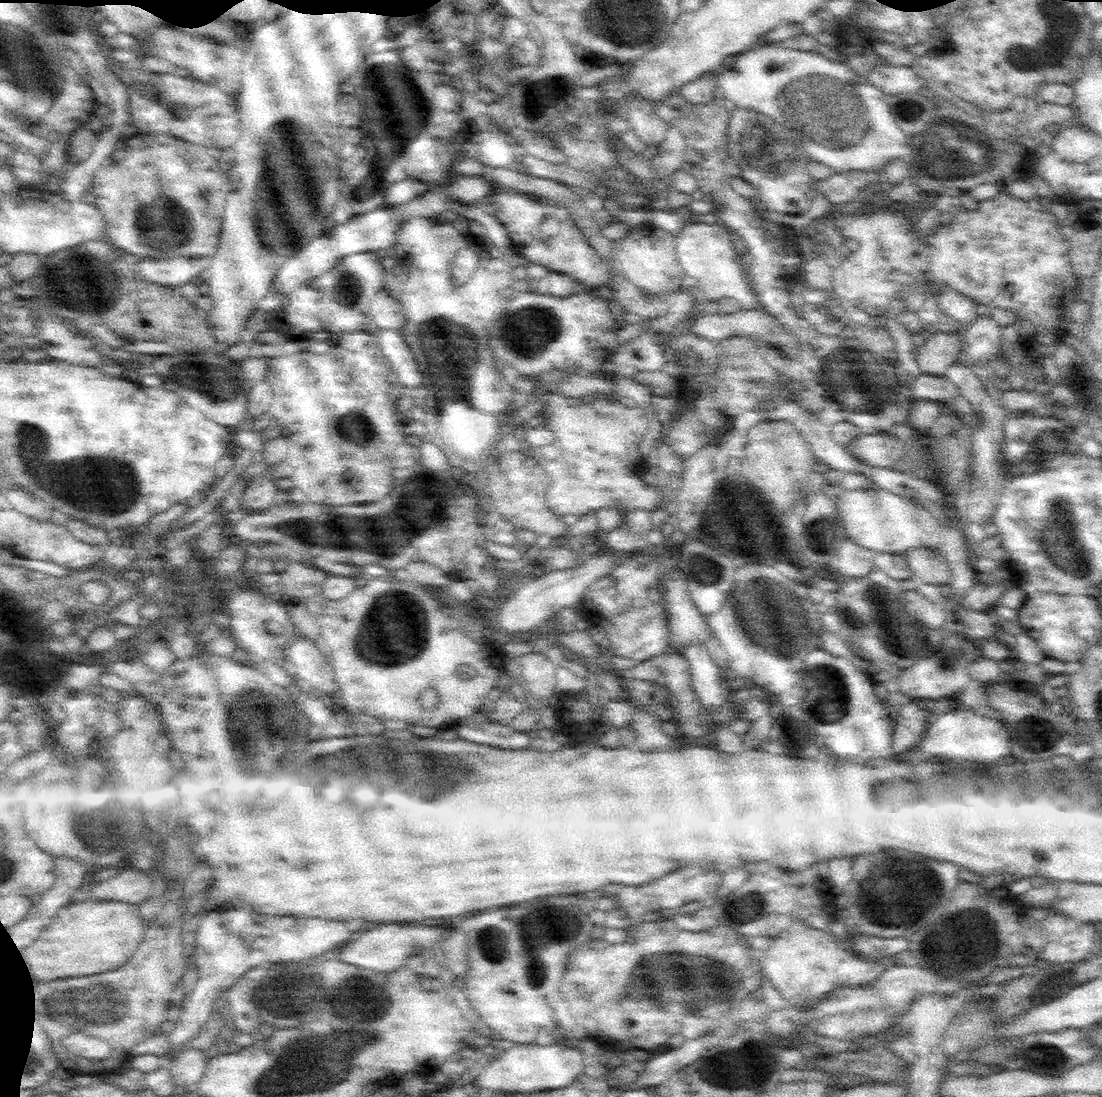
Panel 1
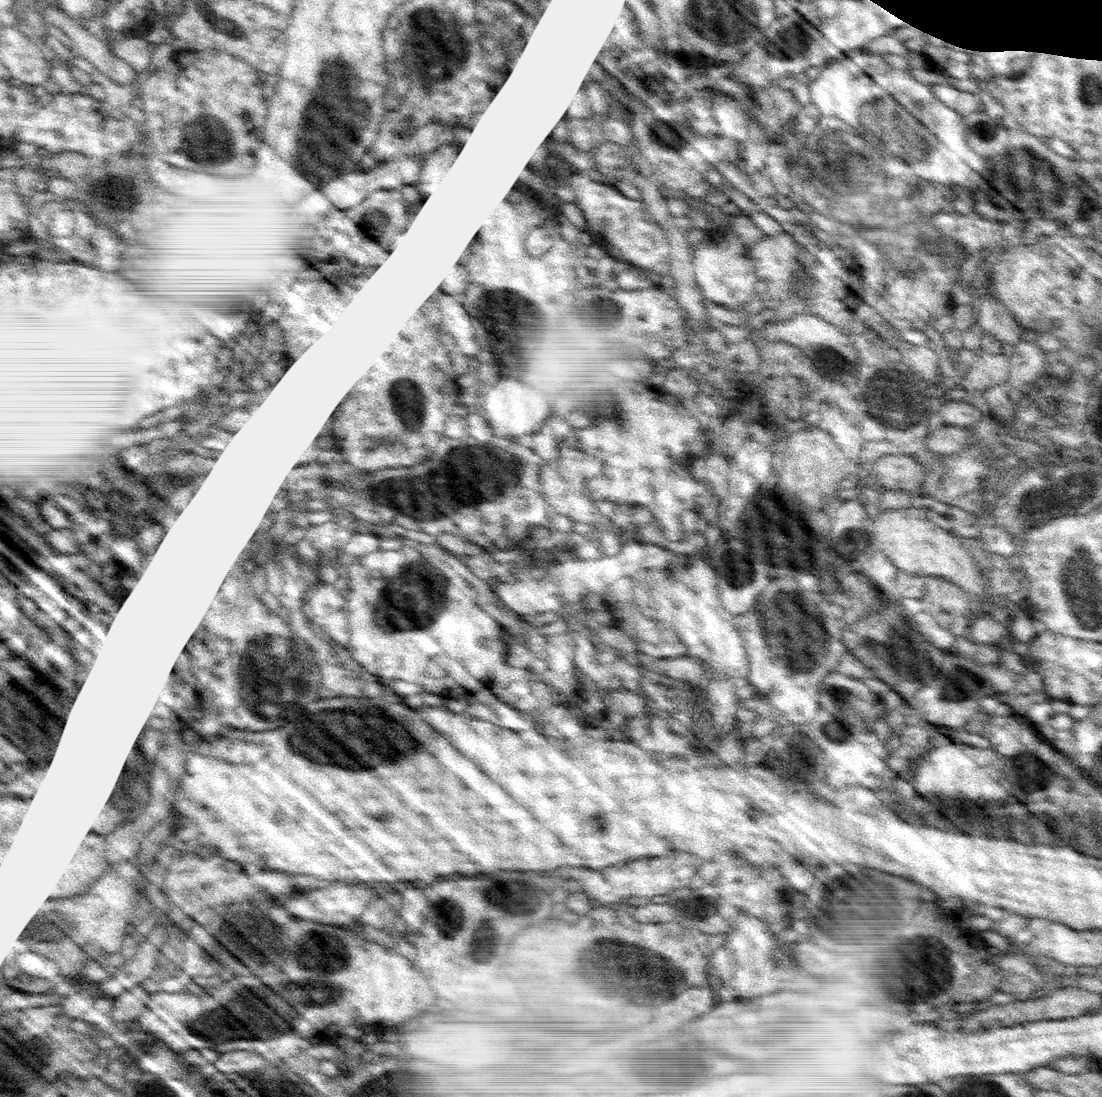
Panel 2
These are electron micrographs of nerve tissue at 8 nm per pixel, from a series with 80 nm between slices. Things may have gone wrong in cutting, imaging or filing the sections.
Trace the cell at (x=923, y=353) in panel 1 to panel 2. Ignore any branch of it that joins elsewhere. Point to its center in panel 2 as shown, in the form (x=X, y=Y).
(x=986, y=372)

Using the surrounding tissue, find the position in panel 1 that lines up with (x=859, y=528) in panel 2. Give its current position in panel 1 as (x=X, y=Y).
(x=830, y=512)

